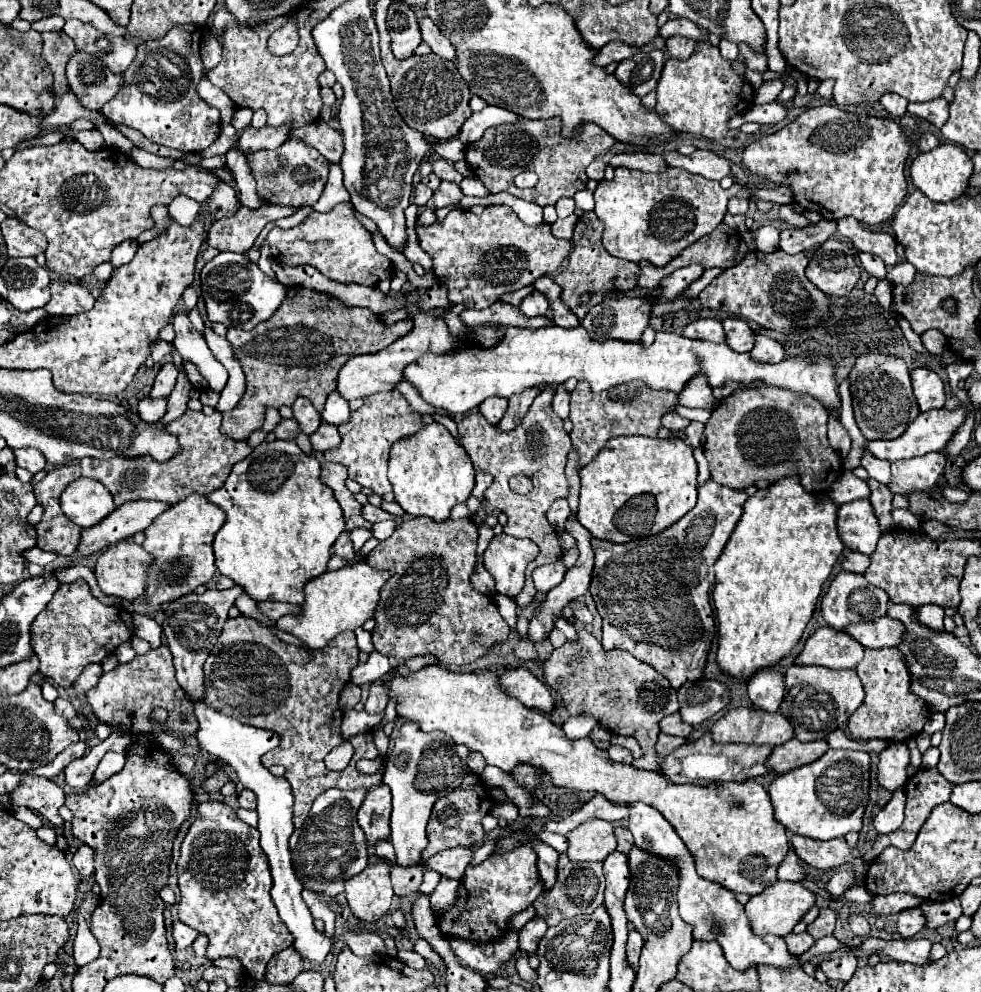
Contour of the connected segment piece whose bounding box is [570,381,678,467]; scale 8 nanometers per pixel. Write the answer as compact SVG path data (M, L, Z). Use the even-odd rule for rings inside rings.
M632 381L630 385L618 385L618 389L606 389L606 393L598 395L590 393L586 385L576 385L576 389L570 393L570 421L574 423L570 439L572 445L580 451L580 465L584 467L586 463L590 463L612 437L656 437L660 417L676 407L676 397L676 393L646 389L646 385L638 385L638 381Z

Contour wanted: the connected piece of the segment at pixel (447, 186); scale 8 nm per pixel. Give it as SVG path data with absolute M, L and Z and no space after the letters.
M442 181L440 187L438 187L438 191L434 191L432 201L434 201L436 209L438 209L438 207L456 205L462 197L464 197L464 193L462 193L462 189L460 189L456 183L452 183L452 181Z

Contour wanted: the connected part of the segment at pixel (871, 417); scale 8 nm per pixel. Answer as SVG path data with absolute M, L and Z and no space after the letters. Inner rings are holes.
M880 353L860 355L856 359L854 369L850 371L850 393L856 423L868 441L896 439L920 415L916 397L912 393L910 369L902 359L894 355L880 355Z

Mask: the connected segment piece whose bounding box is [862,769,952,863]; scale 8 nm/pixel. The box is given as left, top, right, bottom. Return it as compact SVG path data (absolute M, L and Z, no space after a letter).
M922 769L922 771L918 771L916 775L912 775L912 777L906 781L906 809L904 809L906 819L904 819L902 827L896 829L894 833L878 835L878 839L876 839L874 845L872 845L872 849L870 849L868 853L864 853L862 859L870 863L870 861L874 861L874 859L876 859L886 847L890 847L890 845L894 845L894 847L898 847L898 849L910 849L912 843L916 841L916 835L918 835L920 827L922 827L924 821L930 817L932 809L934 809L936 805L940 805L940 803L946 803L946 801L950 799L950 793L952 793L952 783L946 781L946 779L938 773L938 769Z

